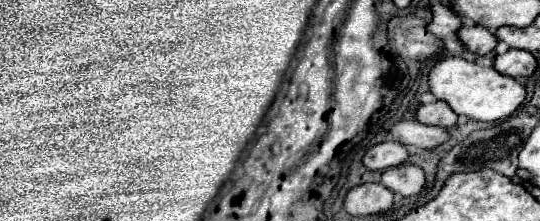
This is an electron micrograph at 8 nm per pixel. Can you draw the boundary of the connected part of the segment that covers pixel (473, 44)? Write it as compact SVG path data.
M463 25L459 31L457 31L457 39L467 47L467 51L475 53L475 55L487 55L489 51L493 51L495 47L495 35L485 29L485 27L479 27L479 25Z

